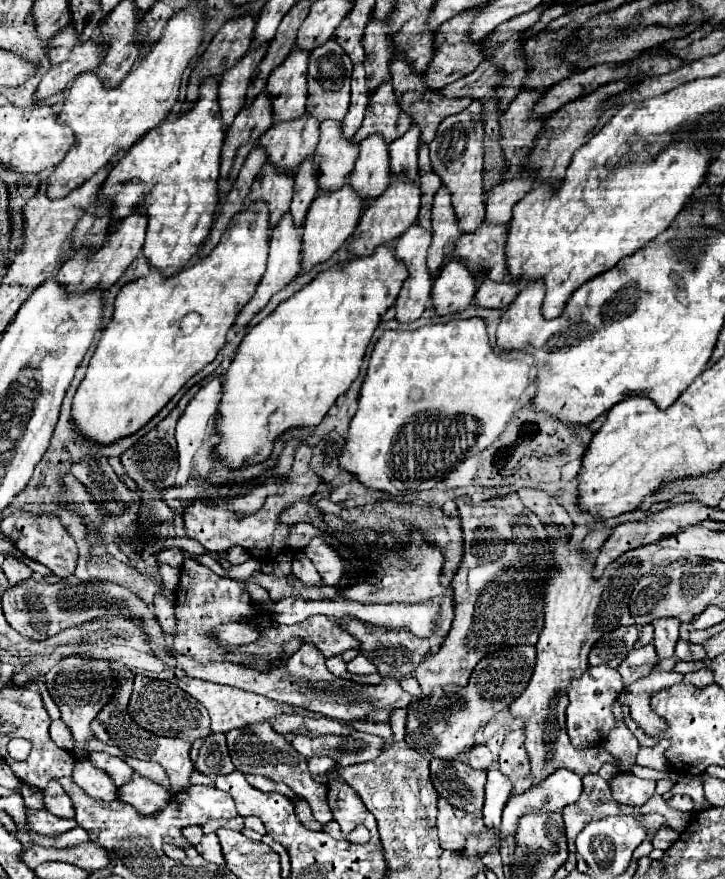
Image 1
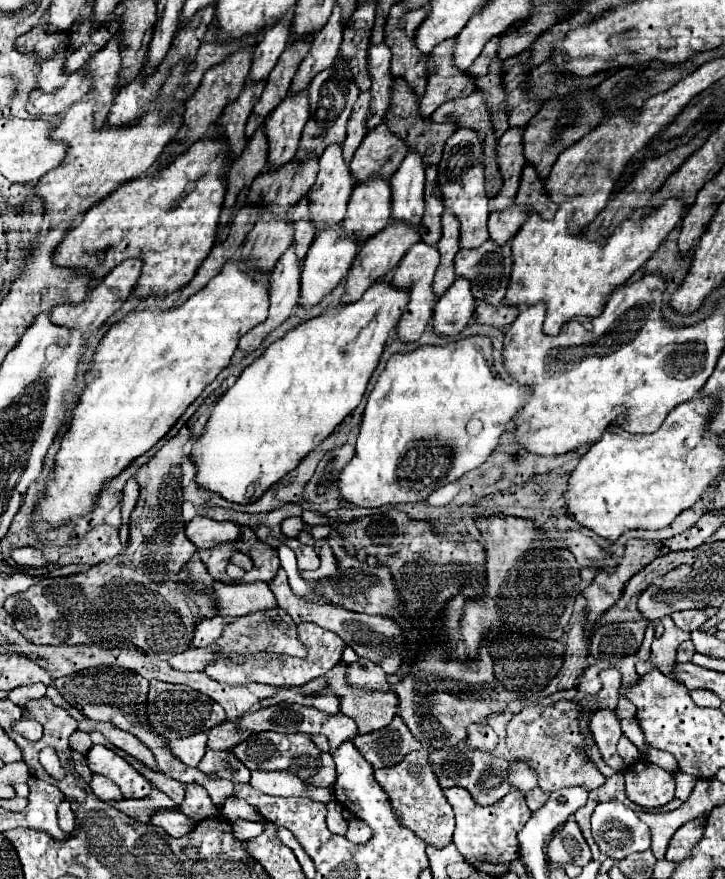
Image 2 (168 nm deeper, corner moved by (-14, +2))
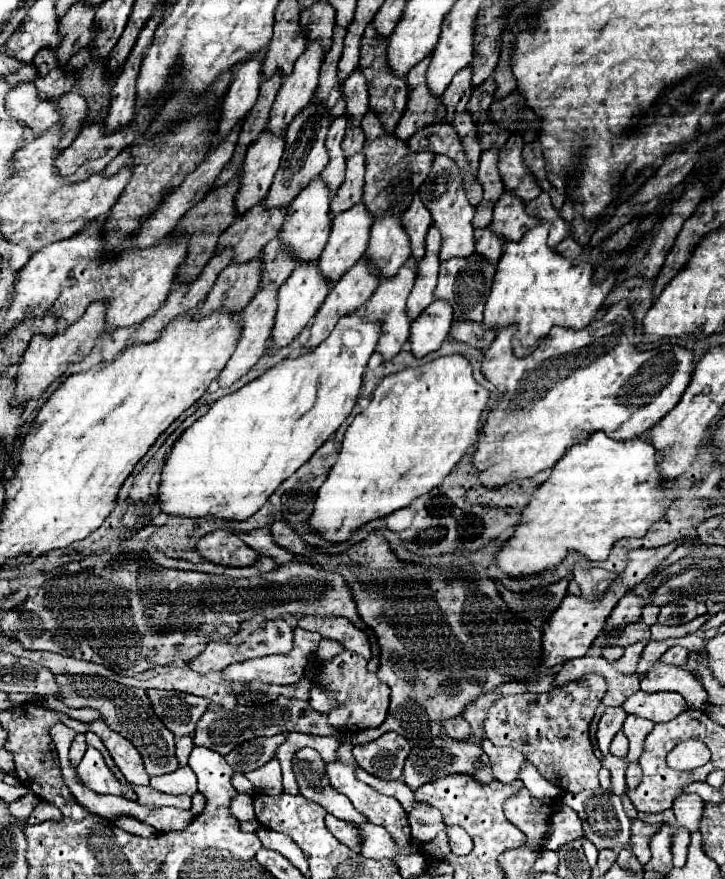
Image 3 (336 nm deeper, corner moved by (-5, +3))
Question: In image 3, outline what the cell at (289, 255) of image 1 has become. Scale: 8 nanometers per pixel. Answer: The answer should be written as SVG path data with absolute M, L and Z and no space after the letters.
M264 283L262 289L254 295L254 299L248 303L248 307L240 315L242 337L240 337L238 347L236 347L234 355L230 357L228 365L220 373L220 387L230 387L236 379L240 379L266 353L266 349L270 345L270 335L272 335L272 329L274 329L274 321L276 321L276 309L278 309L278 285Z

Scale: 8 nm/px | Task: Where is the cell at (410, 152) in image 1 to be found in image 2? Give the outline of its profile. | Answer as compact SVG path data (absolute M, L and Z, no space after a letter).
M417 152L407 154L401 162L399 170L391 178L391 220L403 220L403 224L419 226L425 200L423 200L423 186L425 186L425 168L421 156Z

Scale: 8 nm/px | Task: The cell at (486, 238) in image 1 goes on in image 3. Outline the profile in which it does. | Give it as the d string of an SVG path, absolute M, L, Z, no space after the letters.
M474 253L470 257L446 259L440 263L440 277L438 277L438 287L436 287L434 295L438 299L446 299L452 305L456 321L458 319L482 321L482 309L490 295L494 273L496 273L496 265L492 265L486 257L482 257L478 253Z

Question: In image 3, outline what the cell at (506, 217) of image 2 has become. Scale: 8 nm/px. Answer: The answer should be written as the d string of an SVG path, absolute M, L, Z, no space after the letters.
M482 227L476 229L476 251L486 255L486 259L490 259L492 263L496 263L502 255L502 247L504 247L504 237L494 233L490 227Z

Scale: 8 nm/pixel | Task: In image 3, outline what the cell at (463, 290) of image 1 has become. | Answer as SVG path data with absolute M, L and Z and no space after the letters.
M436 299L414 321L414 327L410 329L410 351L416 357L424 357L426 353L436 351L448 339L452 321L454 315L450 303Z

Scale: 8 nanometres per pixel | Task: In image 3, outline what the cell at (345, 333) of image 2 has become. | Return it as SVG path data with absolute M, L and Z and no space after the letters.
M364 311L344 315L332 333L312 351L298 357L286 357L258 379L246 383L242 389L220 397L210 405L208 413L190 425L182 437L174 443L168 461L162 471L158 499L166 515L186 517L218 517L218 519L248 519L254 515L276 487L298 471L314 451L336 433L356 405L362 375L370 355L382 333L382 323L368 321Z

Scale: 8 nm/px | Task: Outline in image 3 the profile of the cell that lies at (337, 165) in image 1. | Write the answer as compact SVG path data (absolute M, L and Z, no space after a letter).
M318 175L292 201L290 215L286 215L286 223L282 225L282 231L280 231L280 239L282 239L282 243L286 243L286 247L290 251L294 251L294 255L298 259L318 259L320 257L320 253L328 241L330 229L332 229L332 219L330 219L332 195L334 195L334 191Z

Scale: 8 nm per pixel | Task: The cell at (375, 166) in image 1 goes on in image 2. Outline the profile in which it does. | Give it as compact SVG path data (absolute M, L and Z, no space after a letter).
M373 178L353 188L347 216L343 220L345 232L351 232L359 244L381 232L391 220L391 186L383 178Z

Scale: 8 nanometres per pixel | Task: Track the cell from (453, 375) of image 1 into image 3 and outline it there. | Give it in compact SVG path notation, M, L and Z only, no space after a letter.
M460 353L386 375L372 393L370 405L346 429L338 461L318 489L310 527L320 531L330 543L346 541L366 521L408 507L416 497L438 487L478 441L480 413L486 409L488 399L490 391L474 379L468 357Z

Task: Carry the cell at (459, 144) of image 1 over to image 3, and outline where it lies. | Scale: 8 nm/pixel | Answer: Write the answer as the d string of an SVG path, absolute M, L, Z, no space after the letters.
M442 153L436 155L432 171L428 173L426 181L420 185L420 197L422 197L422 203L432 213L432 223L436 227L440 227L440 233L442 233L440 261L446 261L450 257L472 255L474 253L474 225L472 225L472 217L474 217L476 209L466 199L466 191L464 191L464 185L462 185L460 169L454 163L454 159L450 159L448 155L442 155Z

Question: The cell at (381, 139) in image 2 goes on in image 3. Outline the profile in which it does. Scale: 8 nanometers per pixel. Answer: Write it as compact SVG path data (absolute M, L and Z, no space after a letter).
M354 153L346 163L346 179L340 185L340 189L334 193L334 199L330 203L332 215L338 211L346 211L346 207L352 207L354 203L362 201L364 191L364 169L366 169L366 157L364 153Z

